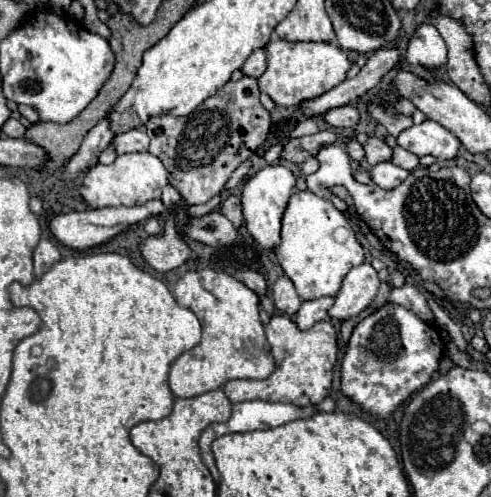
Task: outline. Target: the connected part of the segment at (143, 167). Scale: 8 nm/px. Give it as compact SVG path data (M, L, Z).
M150 152L120 154L108 166L96 164L94 168L90 168L80 186L80 194L92 208L138 206L138 204L146 204L150 200L158 200L162 194L162 188L168 184L168 176L170 174L166 172L164 164Z

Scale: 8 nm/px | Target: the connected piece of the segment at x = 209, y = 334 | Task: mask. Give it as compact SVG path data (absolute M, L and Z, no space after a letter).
M206 268L186 272L174 286L174 298L180 306L190 308L202 322L200 344L184 352L170 368L170 390L174 396L192 398L222 388L228 380L264 380L274 372L274 358L258 316L258 294L254 290L230 274Z

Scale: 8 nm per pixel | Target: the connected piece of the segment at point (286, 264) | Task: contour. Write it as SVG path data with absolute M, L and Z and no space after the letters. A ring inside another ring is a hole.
M304 190L294 192L286 206L276 258L284 274L298 288L298 296L302 296L302 300L316 300L322 296L338 294L342 280L350 272L350 268L364 262L364 250L356 240L346 216L338 212L334 204L330 204L330 200Z

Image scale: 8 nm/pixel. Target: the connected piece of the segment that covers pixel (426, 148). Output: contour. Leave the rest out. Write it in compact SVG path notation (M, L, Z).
M426 120L422 124L414 124L412 128L404 130L398 138L398 144L410 150L416 156L434 156L436 160L452 160L460 150L460 140L448 130L442 128L434 120Z

